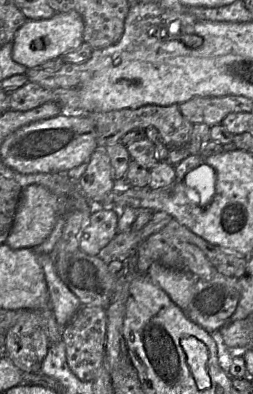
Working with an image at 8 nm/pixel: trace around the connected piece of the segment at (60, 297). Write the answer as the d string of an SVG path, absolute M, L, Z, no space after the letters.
M38 253L37 256L43 268L50 295L50 309L53 311L57 323L65 326L83 305L56 273L51 256Z

